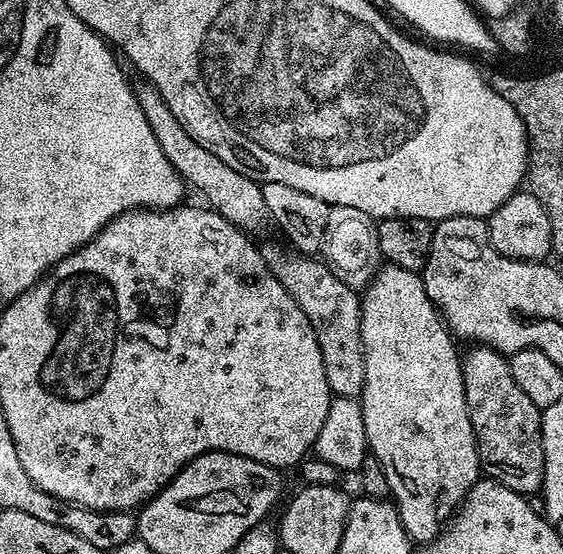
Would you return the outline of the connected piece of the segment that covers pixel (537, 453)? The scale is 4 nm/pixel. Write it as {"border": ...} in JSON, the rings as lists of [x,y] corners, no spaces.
{"border":[[[476,344],[461,357],[463,386],[469,419],[473,423],[479,459],[486,476],[524,495],[538,494],[543,488],[543,415],[517,387],[511,362],[490,345]]]}

